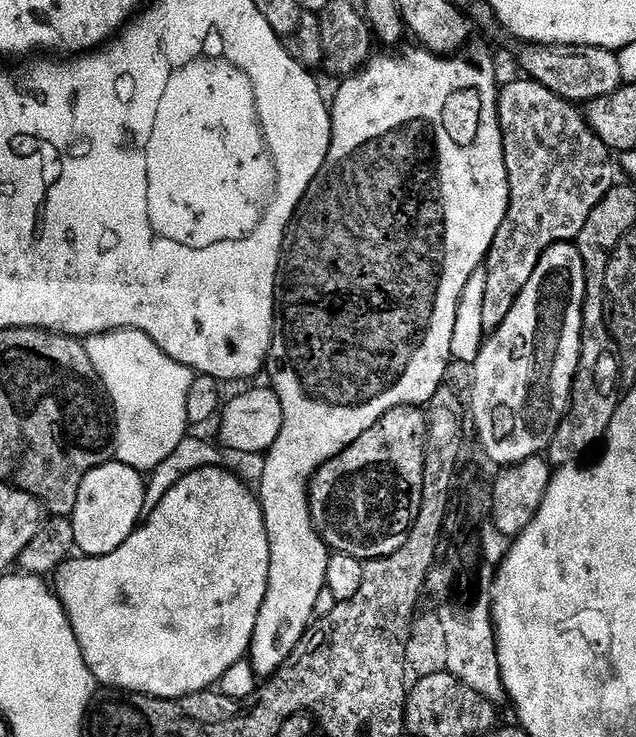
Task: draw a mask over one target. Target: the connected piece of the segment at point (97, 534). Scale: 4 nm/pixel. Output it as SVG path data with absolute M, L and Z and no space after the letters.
M109 462L84 473L70 508L70 527L75 547L81 548L85 557L108 556L118 551L142 523L145 491L145 477L119 462Z

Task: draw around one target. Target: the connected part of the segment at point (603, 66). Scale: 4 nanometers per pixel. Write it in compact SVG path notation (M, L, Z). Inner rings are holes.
M532 46L520 56L520 64L527 75L564 100L591 102L598 100L618 88L612 79L616 76L617 57L603 50L561 50L555 46Z

